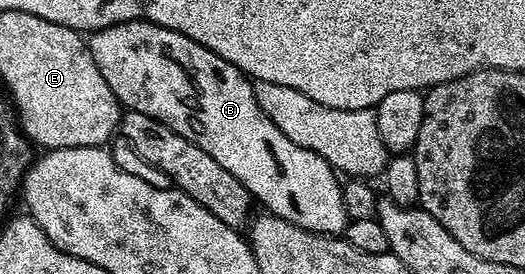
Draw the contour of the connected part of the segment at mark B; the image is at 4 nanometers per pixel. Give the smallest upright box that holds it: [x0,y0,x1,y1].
[87,21,350,234]

